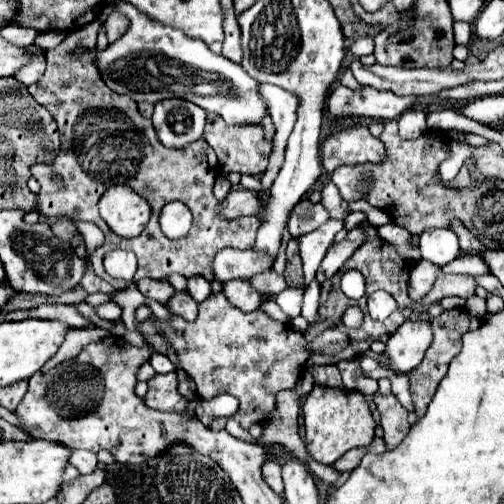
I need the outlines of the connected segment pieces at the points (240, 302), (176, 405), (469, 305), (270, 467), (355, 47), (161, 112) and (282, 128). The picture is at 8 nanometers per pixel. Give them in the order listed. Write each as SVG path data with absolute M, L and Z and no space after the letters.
M230 280L224 284L224 296L240 310L254 312L262 304L262 294L256 292L248 280Z
M176 372L156 374L148 380L148 394L144 404L154 410L184 410L188 400L176 390Z
M472 296L472 298L468 298L466 300L466 310L470 312L470 314L474 314L474 316L484 316L486 314L486 300L482 300L482 298L478 298L478 296Z
M268 460L264 466L262 466L262 478L264 482L276 492L276 494L282 494L284 492L284 482L282 482L282 468L276 460Z
M354 38L352 44L350 44L350 50L356 58L364 56L364 54L372 54L374 52L374 46L372 46L372 38Z
M182 98L160 100L154 106L152 124L166 148L186 148L202 138L206 112Z
M262 84L260 86L260 96L264 98L264 102L268 104L268 110L270 110L270 116L272 116L272 122L276 126L276 134L274 134L274 140L272 140L272 154L270 154L270 164L268 164L268 170L262 174L262 190L260 194L264 194L274 178L278 176L280 172L280 166L284 162L284 150L286 150L286 142L288 142L288 136L294 128L294 122L296 122L296 112L298 112L298 106L300 106L300 100L296 94L290 94L288 90L284 88L278 88L278 86L268 86L268 84Z

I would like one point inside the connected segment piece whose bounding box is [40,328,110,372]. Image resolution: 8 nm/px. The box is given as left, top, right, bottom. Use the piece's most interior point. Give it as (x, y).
(76, 339)

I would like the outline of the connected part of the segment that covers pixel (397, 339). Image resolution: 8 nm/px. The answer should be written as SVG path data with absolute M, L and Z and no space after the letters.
M406 320L386 342L386 356L400 372L412 372L432 344L430 320Z

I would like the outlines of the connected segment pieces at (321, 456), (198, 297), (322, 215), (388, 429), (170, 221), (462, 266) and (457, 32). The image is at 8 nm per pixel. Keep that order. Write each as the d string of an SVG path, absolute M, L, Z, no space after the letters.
M314 386L306 396L302 406L304 428L306 428L306 448L316 462L332 464L344 452L358 446L368 446L374 438L376 422L370 412L370 404L360 392L344 392L342 388Z
M190 278L188 292L196 302L202 302L210 296L210 284L208 284L208 280L202 280L202 278Z
M304 198L294 206L288 228L292 236L300 236L300 234L308 234L320 228L328 220L330 220L330 214L322 204L312 204L308 198Z
M374 394L376 408L380 412L380 426L384 428L384 442L388 450L394 450L408 434L408 410L396 400L396 396L382 396Z
M170 202L168 210L162 210L160 214L160 226L162 232L168 238L180 238L180 234L186 234L190 230L192 214L182 202Z
M466 254L458 260L452 260L450 264L444 266L446 272L456 272L456 274L470 274L470 276L482 276L482 274L490 274L488 264L484 262L484 258L480 254Z
M456 22L454 24L454 36L456 36L456 44L462 44L466 46L470 36L472 36L472 28L468 22Z

